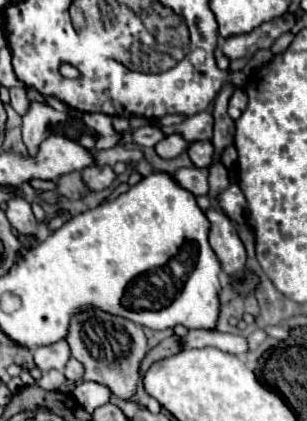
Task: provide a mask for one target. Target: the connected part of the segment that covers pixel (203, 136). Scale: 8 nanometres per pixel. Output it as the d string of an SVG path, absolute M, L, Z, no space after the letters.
M203 111L199 115L193 115L189 119L185 119L181 125L173 125L173 127L161 127L165 135L171 133L181 133L189 143L193 141L209 141L213 137L213 117L211 113Z

